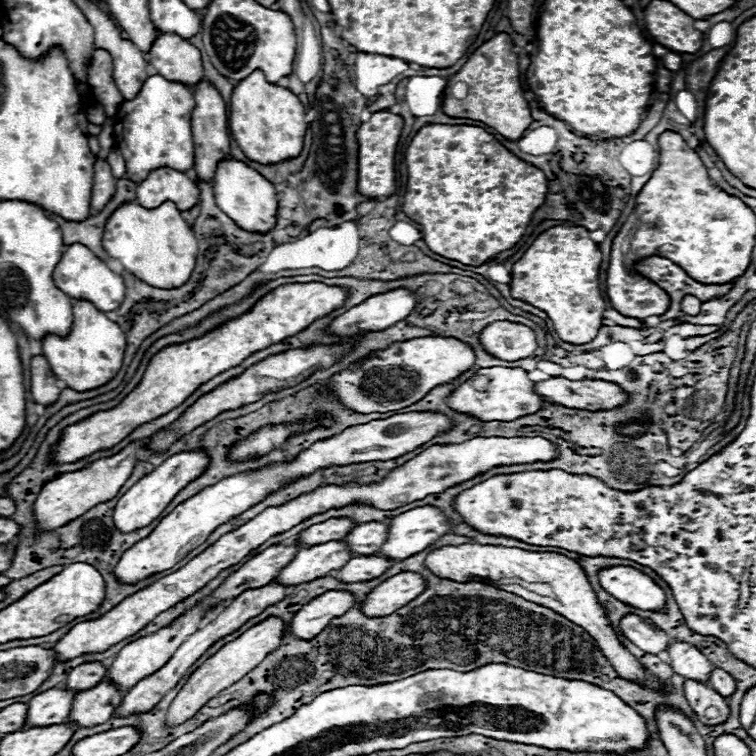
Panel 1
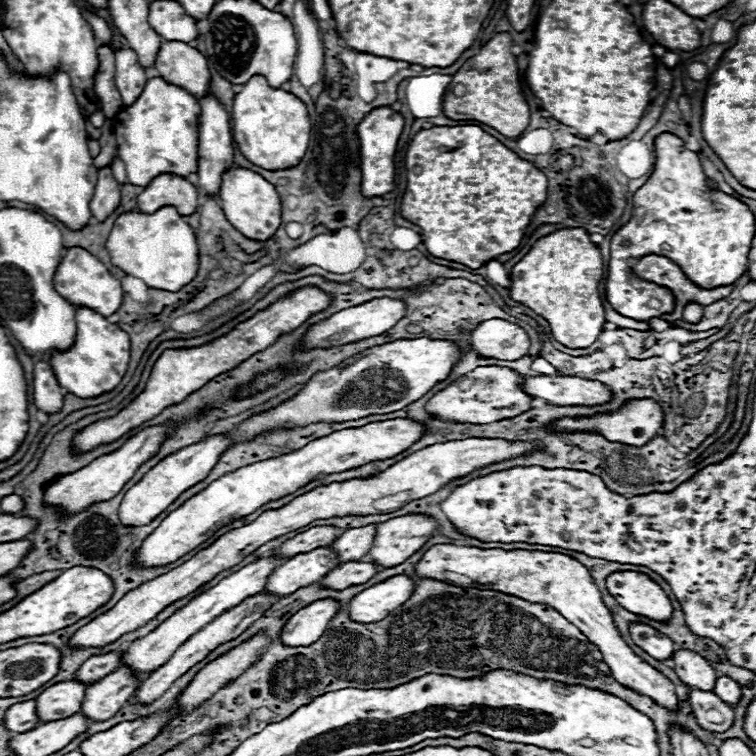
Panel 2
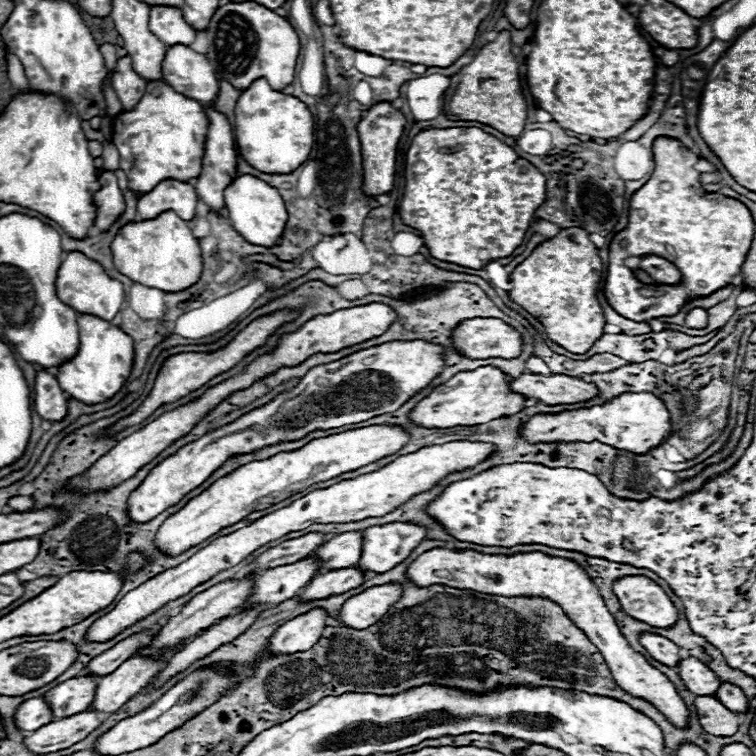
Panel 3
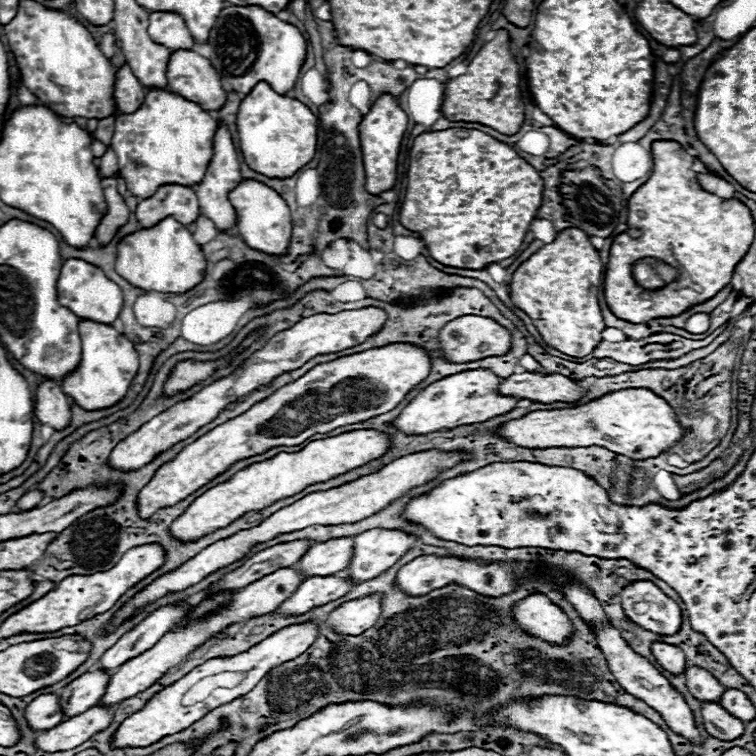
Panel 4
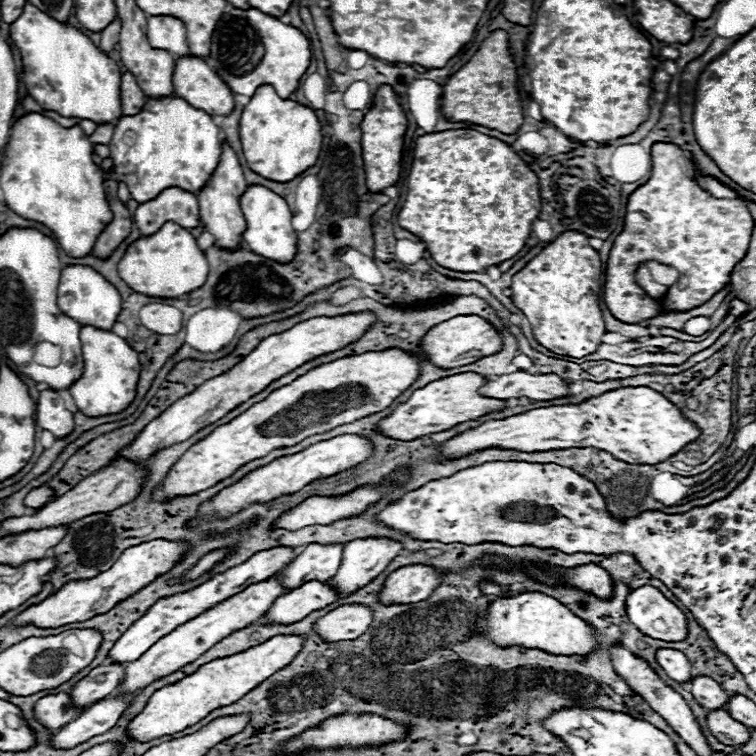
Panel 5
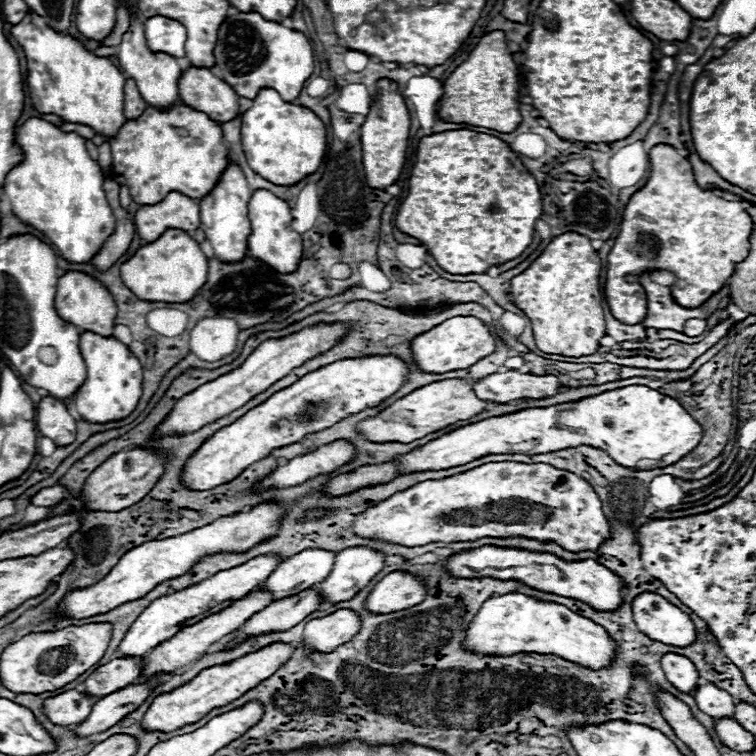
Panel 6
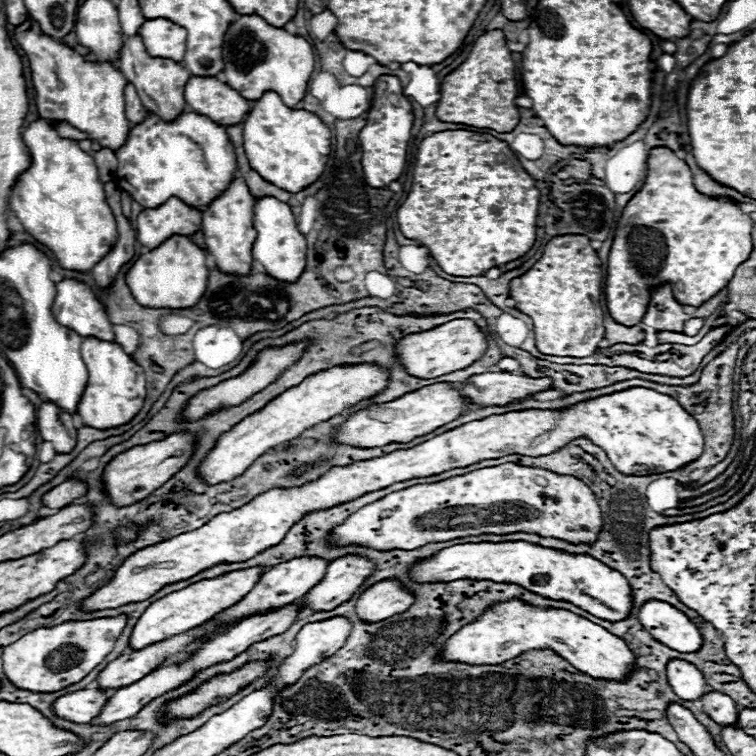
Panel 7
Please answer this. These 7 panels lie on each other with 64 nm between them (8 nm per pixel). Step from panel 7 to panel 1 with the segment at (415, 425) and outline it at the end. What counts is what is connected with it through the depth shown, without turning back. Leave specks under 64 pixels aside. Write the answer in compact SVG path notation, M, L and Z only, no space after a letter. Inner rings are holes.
M492 366L492 368L480 368L470 380L460 384L452 394L444 398L444 402L462 414L470 414L478 420L492 422L492 420L516 420L526 414L534 414L540 410L542 396L534 392L534 382L528 380L526 372L522 368L504 368L504 366Z

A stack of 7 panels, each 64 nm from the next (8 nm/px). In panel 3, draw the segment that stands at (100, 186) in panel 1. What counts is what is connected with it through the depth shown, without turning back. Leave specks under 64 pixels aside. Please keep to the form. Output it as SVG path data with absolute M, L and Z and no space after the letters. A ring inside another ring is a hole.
M102 172L100 182L102 182L102 188L94 200L94 204L98 206L96 228L100 232L106 232L124 214L126 204L124 204L124 196L116 184L114 172Z

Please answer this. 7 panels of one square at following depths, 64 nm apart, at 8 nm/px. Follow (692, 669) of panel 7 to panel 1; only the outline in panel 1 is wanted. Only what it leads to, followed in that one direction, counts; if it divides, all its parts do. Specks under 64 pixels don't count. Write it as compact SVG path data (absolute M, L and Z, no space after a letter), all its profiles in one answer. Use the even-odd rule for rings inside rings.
M634 614L624 616L624 620L620 622L624 636L636 644L640 650L648 652L648 654L660 654L664 650L668 650L668 634L658 630L658 626L654 626L650 620L642 620Z

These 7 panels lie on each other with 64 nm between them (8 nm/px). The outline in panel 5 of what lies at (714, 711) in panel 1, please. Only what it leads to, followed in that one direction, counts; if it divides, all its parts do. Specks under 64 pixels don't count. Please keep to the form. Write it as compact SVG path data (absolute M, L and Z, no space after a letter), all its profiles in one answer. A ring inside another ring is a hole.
M726 710L708 712L708 728L722 744L728 746L742 746L750 740L750 730L736 722Z

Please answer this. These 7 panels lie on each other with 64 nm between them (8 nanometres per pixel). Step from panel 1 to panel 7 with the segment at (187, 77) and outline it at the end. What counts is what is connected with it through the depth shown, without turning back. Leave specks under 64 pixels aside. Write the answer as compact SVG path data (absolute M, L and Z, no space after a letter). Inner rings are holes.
M190 78L184 98L192 112L206 116L220 126L240 124L252 110L246 98L216 78Z

